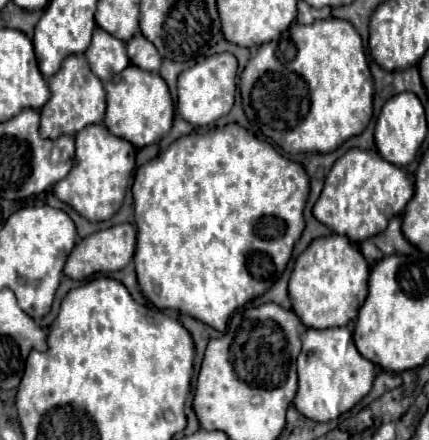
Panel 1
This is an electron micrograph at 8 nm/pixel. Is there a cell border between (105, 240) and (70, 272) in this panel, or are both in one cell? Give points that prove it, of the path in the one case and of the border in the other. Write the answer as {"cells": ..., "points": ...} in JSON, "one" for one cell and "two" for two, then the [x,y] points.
{"cells":"one","points":[[90,247],[73,267]]}

